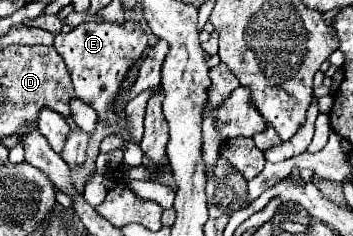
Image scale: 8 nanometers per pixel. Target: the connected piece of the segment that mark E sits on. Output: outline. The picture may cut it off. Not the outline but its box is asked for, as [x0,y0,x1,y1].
[55,21,147,125]

